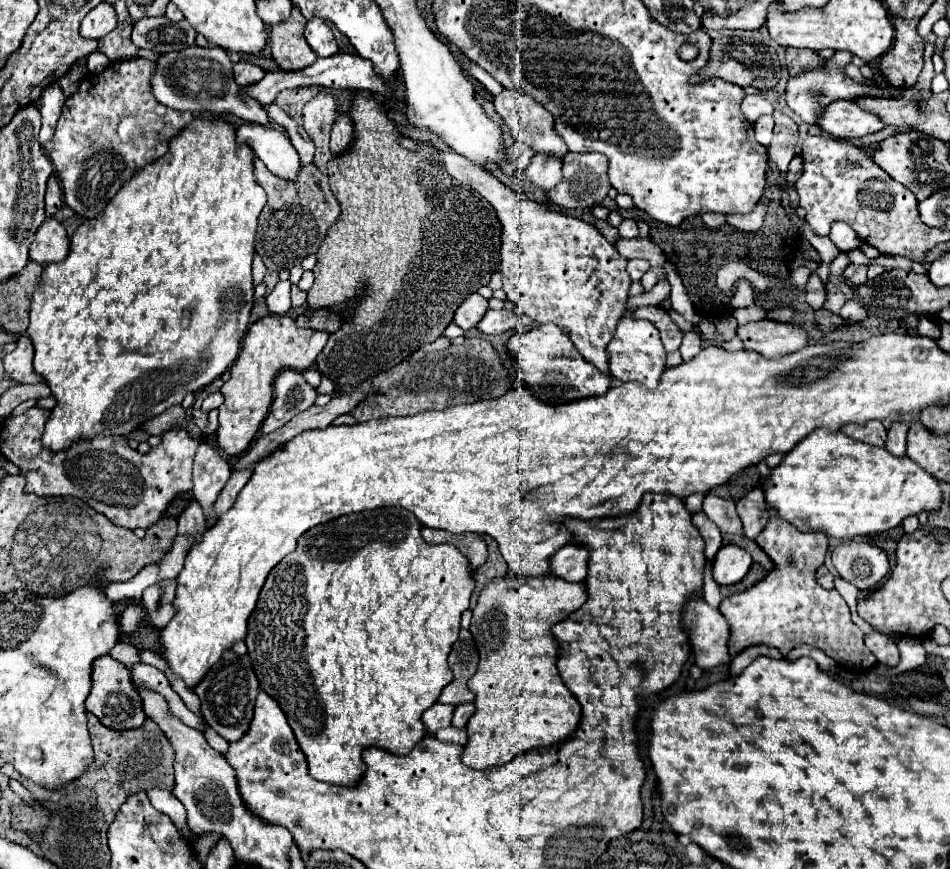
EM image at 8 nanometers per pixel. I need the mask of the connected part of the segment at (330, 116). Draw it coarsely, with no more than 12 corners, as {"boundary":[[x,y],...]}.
{"boundary":[[318,92],[304,108],[302,122],[316,146],[314,164],[326,172],[328,142],[340,116],[336,98]]}

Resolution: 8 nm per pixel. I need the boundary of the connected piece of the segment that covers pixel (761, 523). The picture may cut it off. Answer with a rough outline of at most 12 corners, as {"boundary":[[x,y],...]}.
{"boundary":[[762,488],[738,500],[744,536],[754,540],[768,520]]}

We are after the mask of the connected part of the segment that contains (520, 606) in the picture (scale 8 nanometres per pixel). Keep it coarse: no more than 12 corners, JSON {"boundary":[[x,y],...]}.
{"boundary":[[494,578],[470,624],[480,662],[462,762],[564,742],[580,704],[552,626],[584,584]]}

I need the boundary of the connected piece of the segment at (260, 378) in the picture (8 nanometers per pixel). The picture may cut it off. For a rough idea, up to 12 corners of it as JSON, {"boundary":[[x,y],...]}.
{"boundary":[[270,314],[248,328],[220,390],[216,440],[252,444],[272,380],[312,368],[328,332]]}

